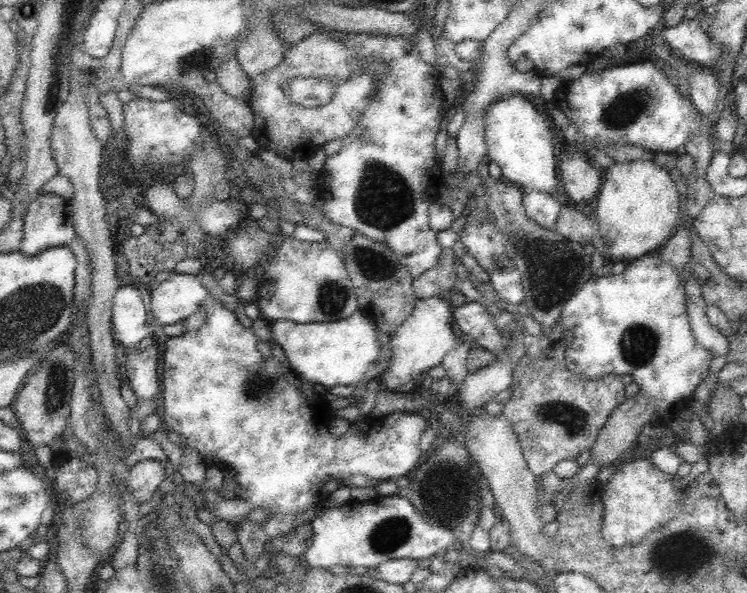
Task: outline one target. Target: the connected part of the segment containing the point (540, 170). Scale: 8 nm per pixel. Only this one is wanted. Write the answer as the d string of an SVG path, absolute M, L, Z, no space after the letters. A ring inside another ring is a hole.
M522 93L502 96L486 108L484 136L487 155L500 166L508 182L513 182L522 190L541 190L552 194L561 189L550 128L544 124L536 108Z

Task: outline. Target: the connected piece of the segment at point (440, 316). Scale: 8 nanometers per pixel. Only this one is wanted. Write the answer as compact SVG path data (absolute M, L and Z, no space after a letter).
M444 299L417 300L410 316L389 334L392 346L392 358L388 370L384 372L382 387L397 393L418 392L414 382L418 374L432 370L442 365L443 358L457 344L457 338L452 331L454 317L452 306Z

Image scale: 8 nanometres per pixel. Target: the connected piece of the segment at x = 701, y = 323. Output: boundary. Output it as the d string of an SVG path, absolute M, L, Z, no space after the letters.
M694 276L685 280L685 292L687 315L691 322L690 326L694 332L694 338L704 349L714 353L716 357L726 355L731 343L722 332L709 322L705 311L708 304L704 300L701 286L696 282Z

